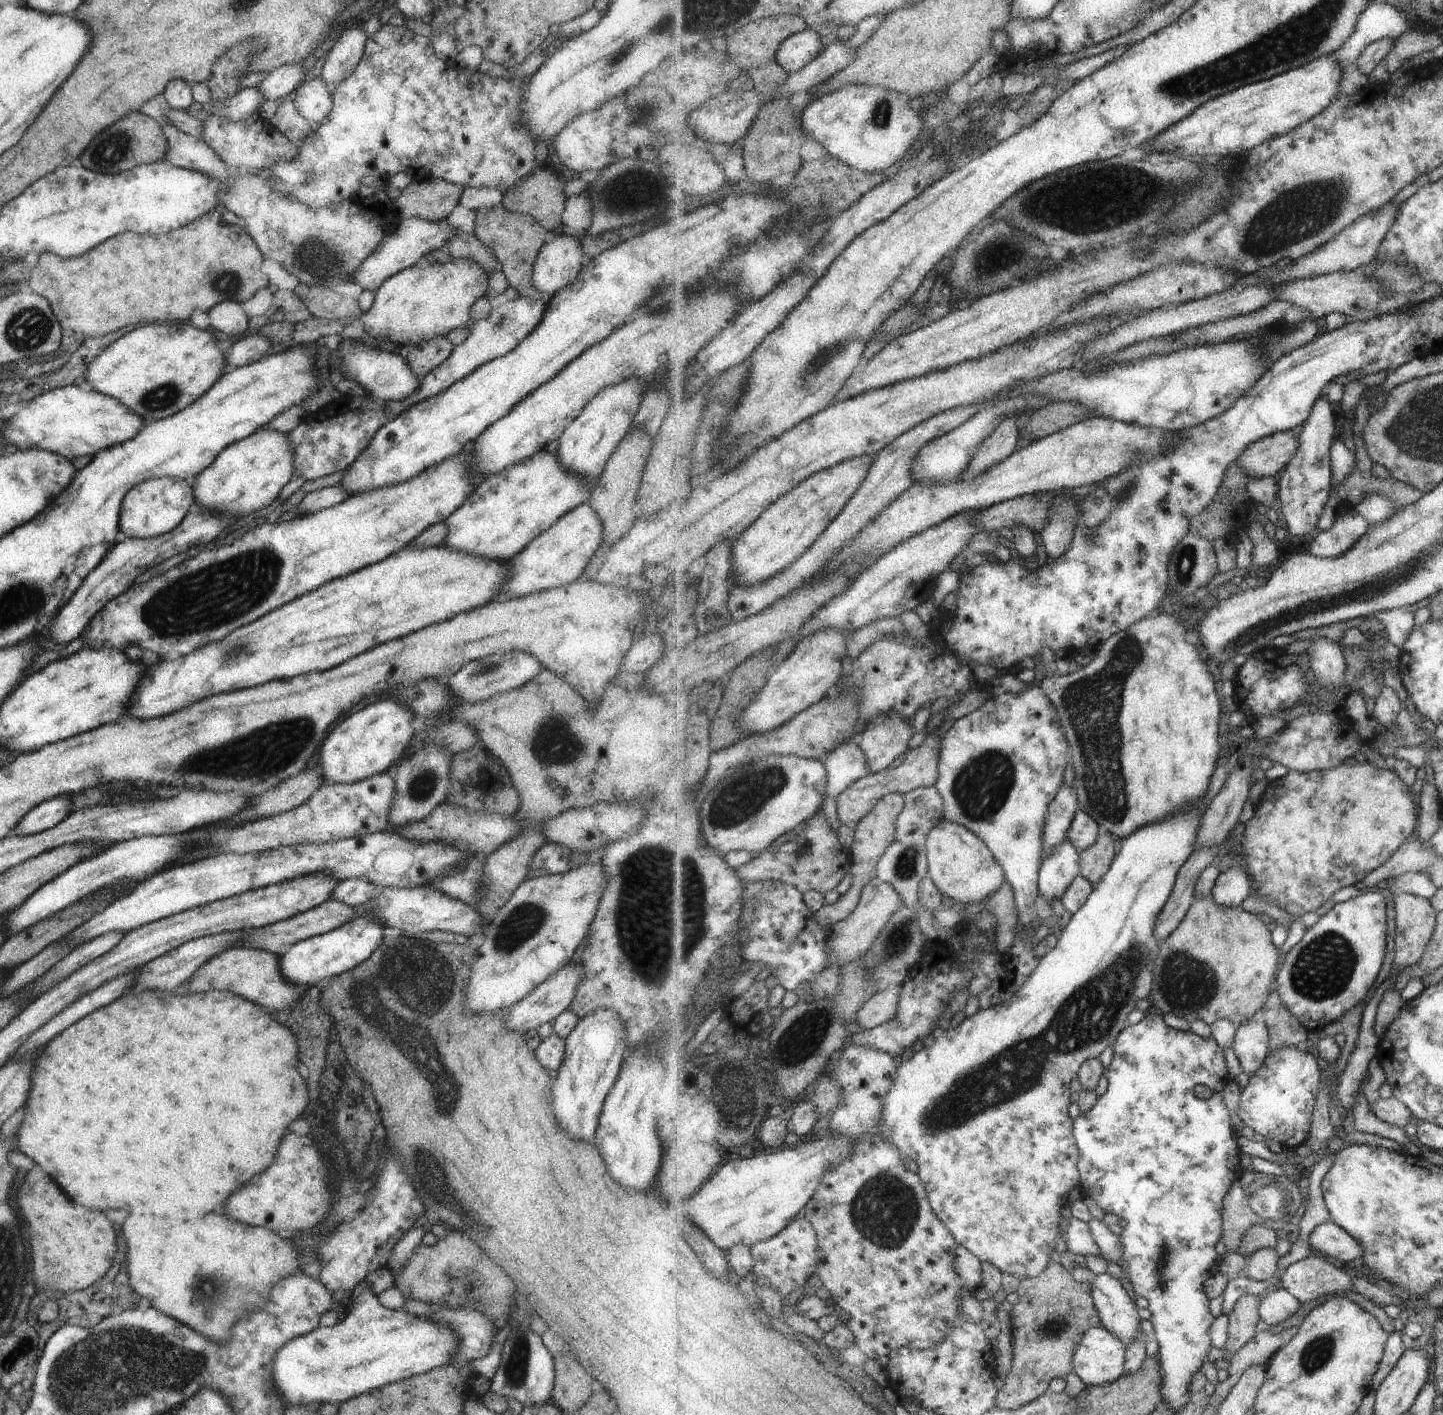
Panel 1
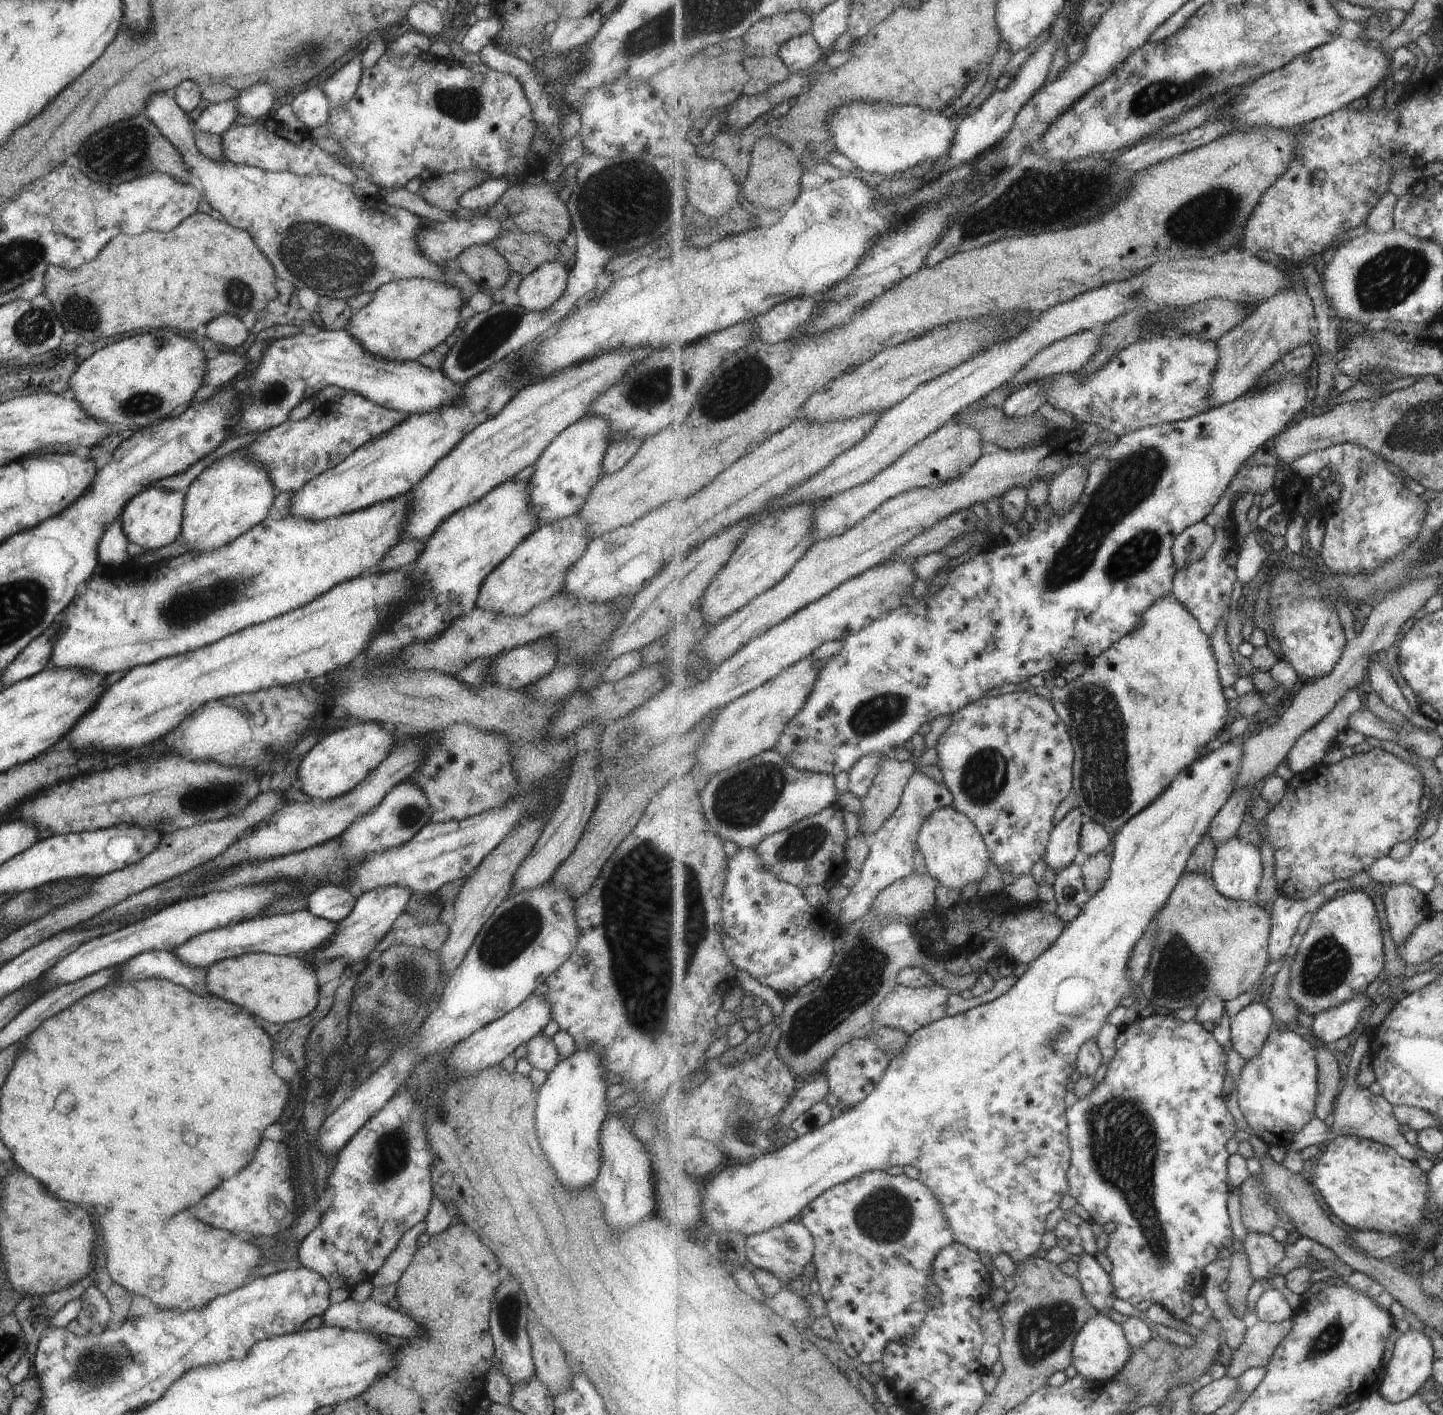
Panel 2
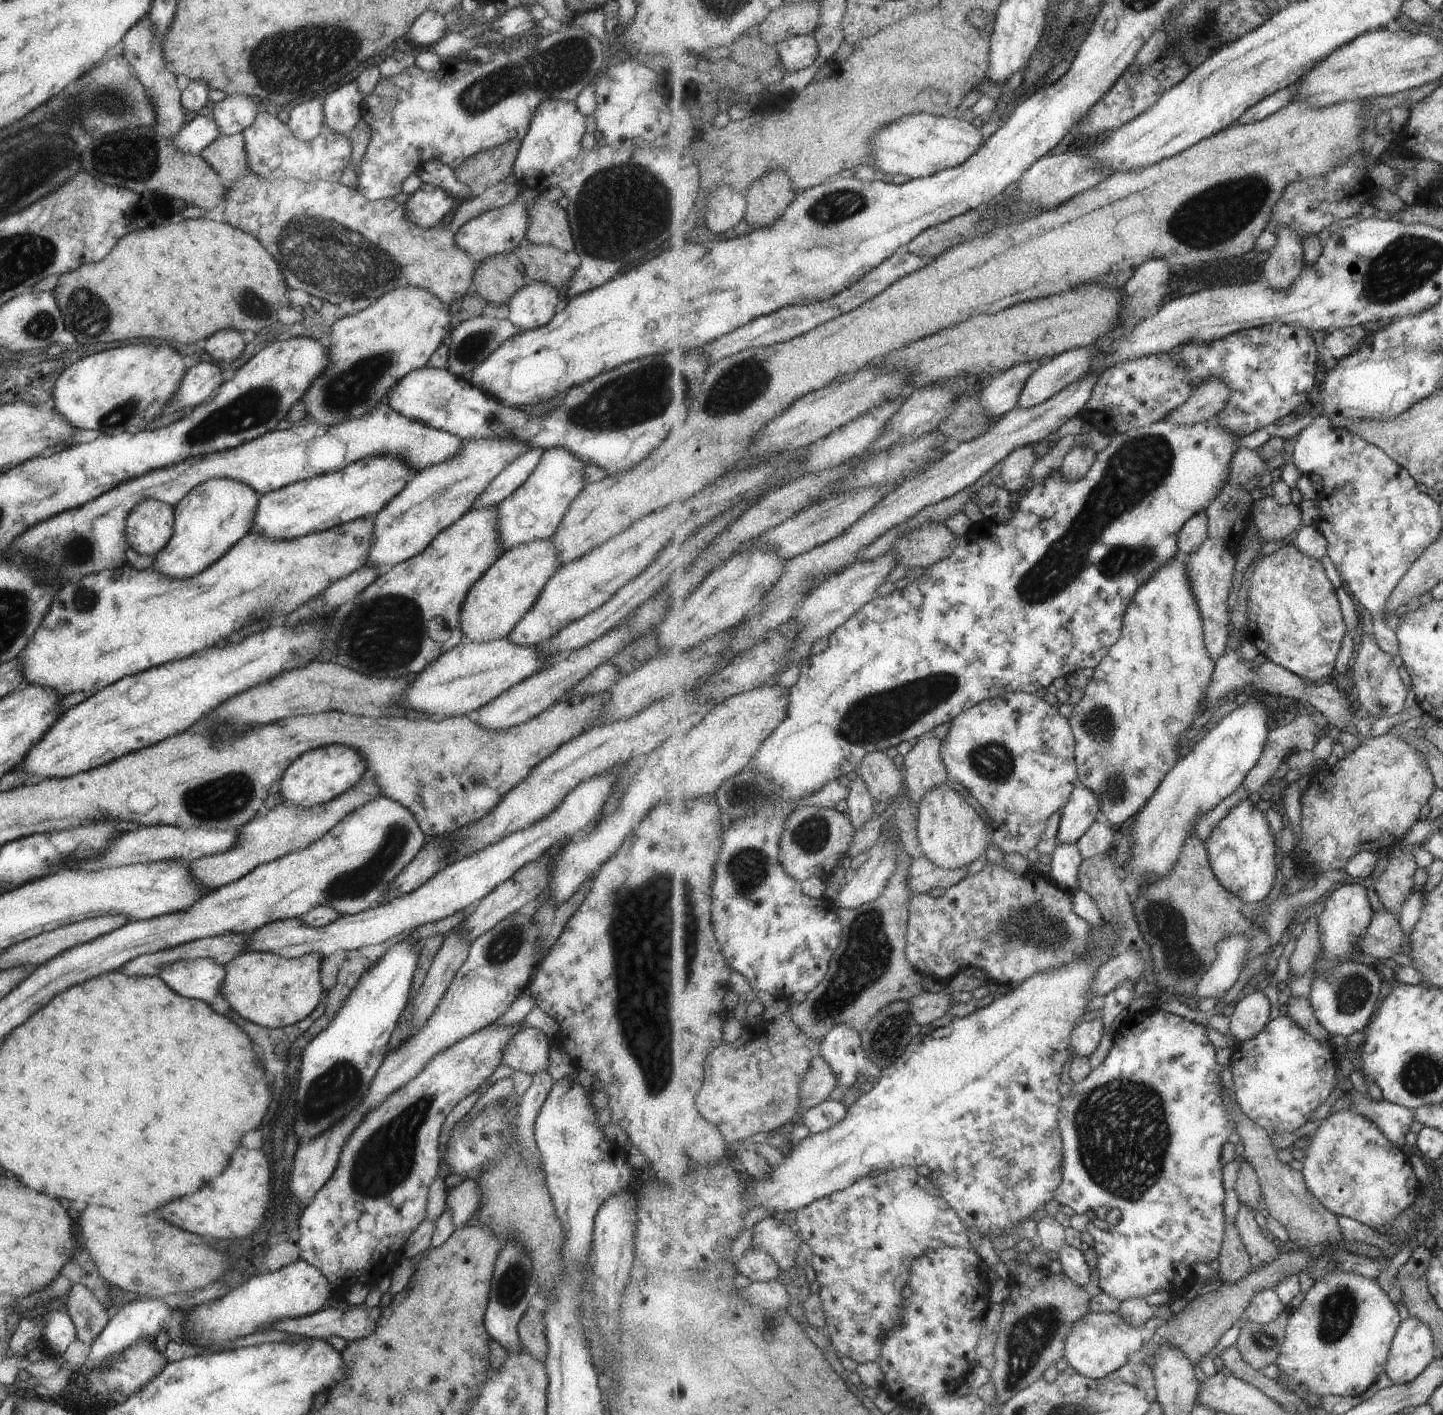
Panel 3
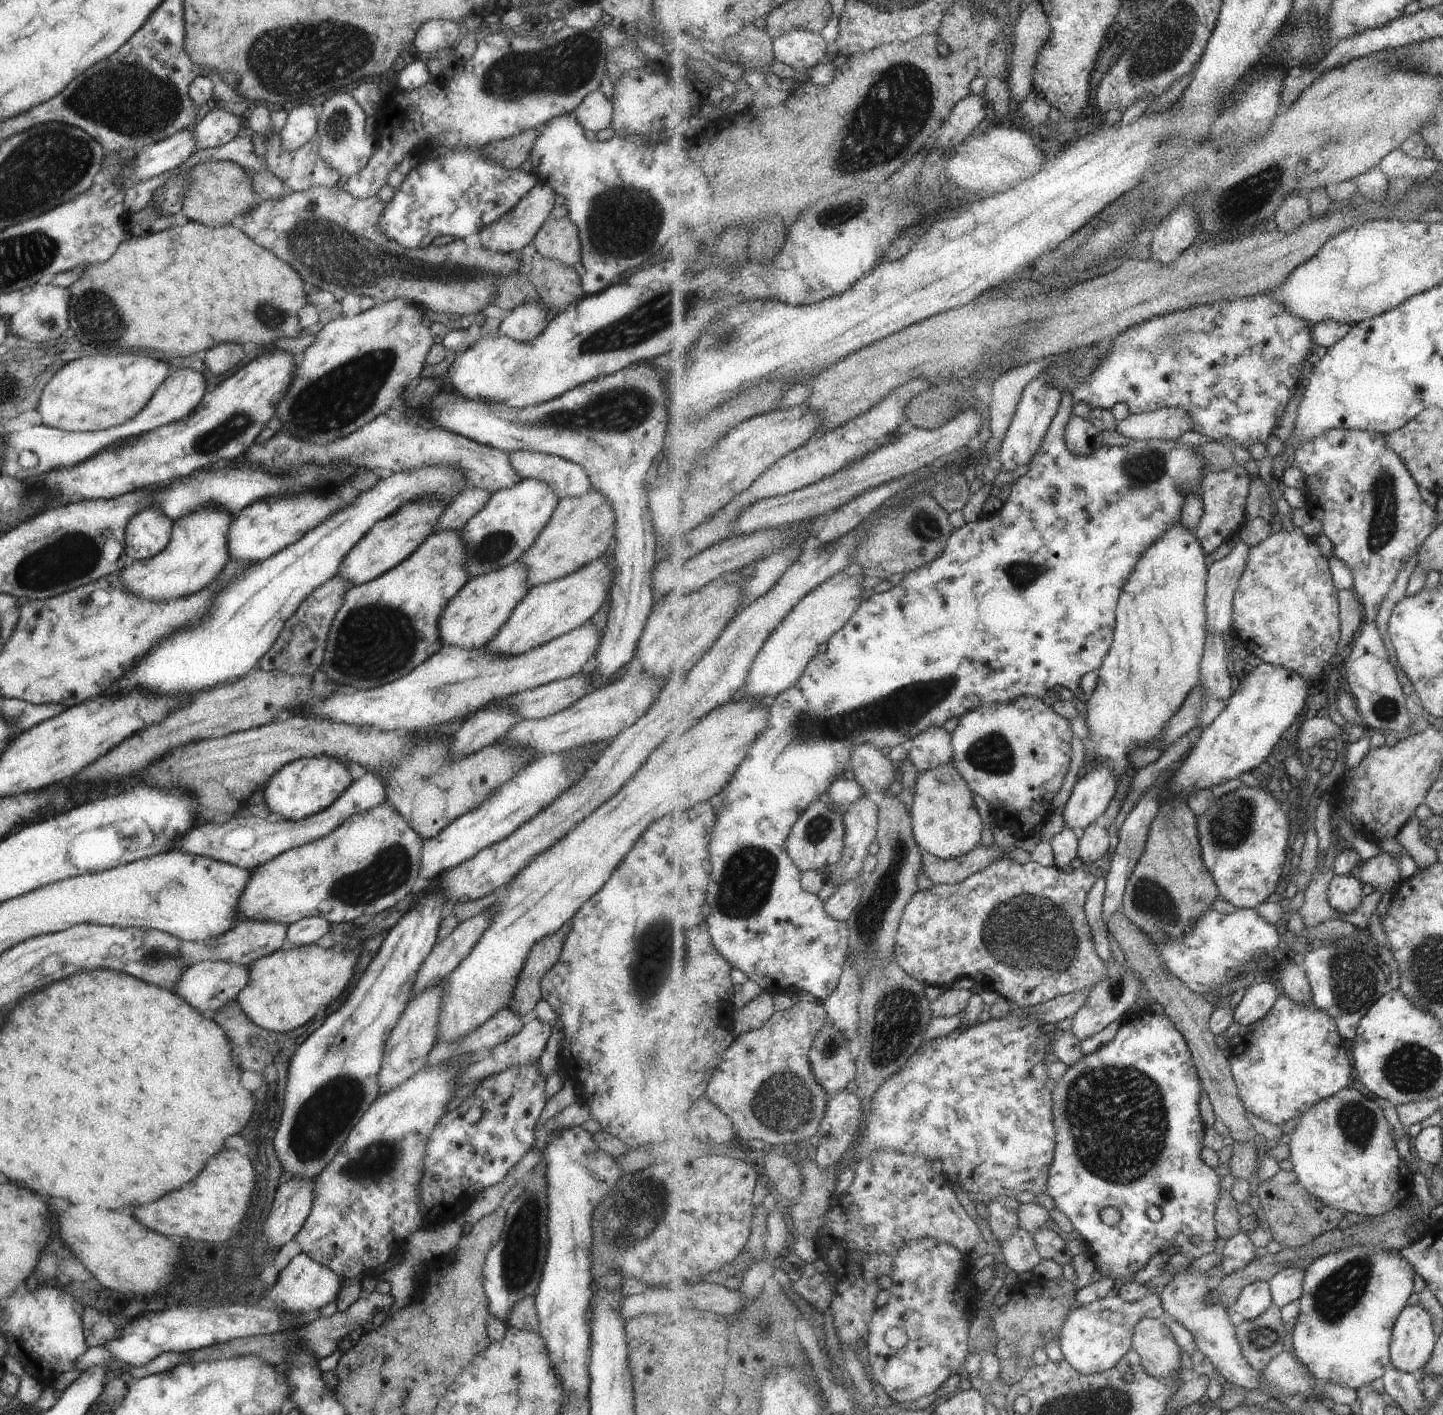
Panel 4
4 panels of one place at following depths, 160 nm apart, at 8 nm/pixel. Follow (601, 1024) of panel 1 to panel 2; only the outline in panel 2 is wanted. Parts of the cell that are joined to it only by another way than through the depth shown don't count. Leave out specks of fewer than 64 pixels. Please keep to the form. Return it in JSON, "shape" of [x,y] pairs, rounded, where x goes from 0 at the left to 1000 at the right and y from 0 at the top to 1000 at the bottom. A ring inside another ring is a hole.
{"shape":[[[400,741],[396,748],[388,749],[379,758],[376,767],[371,772],[370,792],[372,806],[375,807],[385,831],[393,840],[403,840],[408,837],[416,825],[415,799],[421,783],[419,758],[416,748],[411,741]]]}

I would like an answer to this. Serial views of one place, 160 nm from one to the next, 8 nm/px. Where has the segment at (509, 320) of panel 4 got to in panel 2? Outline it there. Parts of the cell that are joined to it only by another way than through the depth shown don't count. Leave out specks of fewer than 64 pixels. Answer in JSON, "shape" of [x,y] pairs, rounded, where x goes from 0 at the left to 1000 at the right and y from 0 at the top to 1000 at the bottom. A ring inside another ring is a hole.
{"shape":[[[387,182],[378,185],[362,196],[358,204],[359,216],[365,220],[379,219],[390,207],[394,191]]]}

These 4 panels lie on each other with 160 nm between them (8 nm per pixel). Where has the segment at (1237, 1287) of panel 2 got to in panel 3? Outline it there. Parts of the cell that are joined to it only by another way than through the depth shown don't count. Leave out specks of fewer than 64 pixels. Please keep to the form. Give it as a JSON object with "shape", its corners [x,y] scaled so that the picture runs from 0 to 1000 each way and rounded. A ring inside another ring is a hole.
{"shape":[[[851,864],[850,866],[850,875],[848,876],[846,888],[844,889],[845,893],[845,903],[847,906],[856,907],[867,900],[870,898],[870,895],[861,878],[858,866]]]}

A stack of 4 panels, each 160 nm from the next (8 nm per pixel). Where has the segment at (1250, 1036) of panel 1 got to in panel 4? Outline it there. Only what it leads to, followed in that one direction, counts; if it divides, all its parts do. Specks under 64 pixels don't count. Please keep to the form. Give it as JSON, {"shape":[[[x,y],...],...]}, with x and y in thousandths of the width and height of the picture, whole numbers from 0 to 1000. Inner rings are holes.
{"shape":[[[879,693],[864,698],[855,714],[856,722],[863,724],[875,721],[883,712],[886,705],[886,698]]]}

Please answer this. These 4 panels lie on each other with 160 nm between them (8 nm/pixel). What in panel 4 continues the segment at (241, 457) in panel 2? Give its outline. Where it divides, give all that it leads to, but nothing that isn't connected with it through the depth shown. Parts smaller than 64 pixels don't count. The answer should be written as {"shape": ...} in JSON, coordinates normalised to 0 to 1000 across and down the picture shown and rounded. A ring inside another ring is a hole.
{"shape":[[[138,357],[119,369],[116,386],[103,394],[91,396],[82,404],[85,416],[104,425],[134,420],[146,411],[157,397],[157,375],[162,363],[148,357]]]}

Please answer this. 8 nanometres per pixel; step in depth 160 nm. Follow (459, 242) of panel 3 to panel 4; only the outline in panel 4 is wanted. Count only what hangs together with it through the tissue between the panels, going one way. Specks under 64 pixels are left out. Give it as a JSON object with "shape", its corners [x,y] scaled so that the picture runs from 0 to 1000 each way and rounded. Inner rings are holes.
{"shape":[[[372,127],[350,151],[346,153],[341,158],[331,163],[333,173],[343,178],[358,180],[360,176],[367,172],[371,163],[374,163],[375,158],[380,153],[383,147],[383,141],[385,141],[385,137],[382,132]]]}

